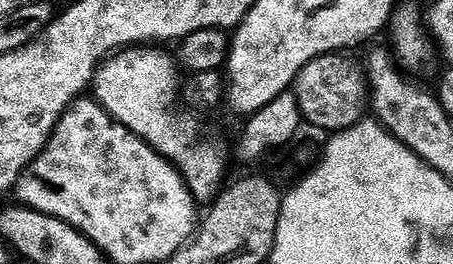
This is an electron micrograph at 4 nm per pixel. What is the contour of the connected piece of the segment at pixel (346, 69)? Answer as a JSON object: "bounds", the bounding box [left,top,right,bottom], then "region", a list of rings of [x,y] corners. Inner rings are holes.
{"bounds":[293,54,369,134],"region":[[[332,54],[313,58],[297,74],[293,91],[304,121],[334,134],[364,119],[369,108],[369,81],[362,63],[350,60],[347,54]]]}

